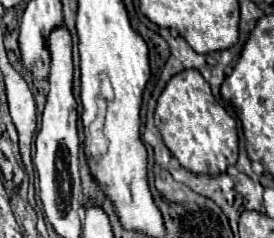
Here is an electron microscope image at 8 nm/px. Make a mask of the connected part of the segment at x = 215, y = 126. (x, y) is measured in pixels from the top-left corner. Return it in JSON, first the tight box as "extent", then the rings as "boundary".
{"extent":[155,70,237,176],"boundary":[[[183,70],[167,82],[157,98],[155,126],[179,164],[195,174],[207,172],[213,176],[225,172],[227,166],[237,162],[237,126],[231,126],[231,116],[213,98],[209,84],[199,70]]]}

